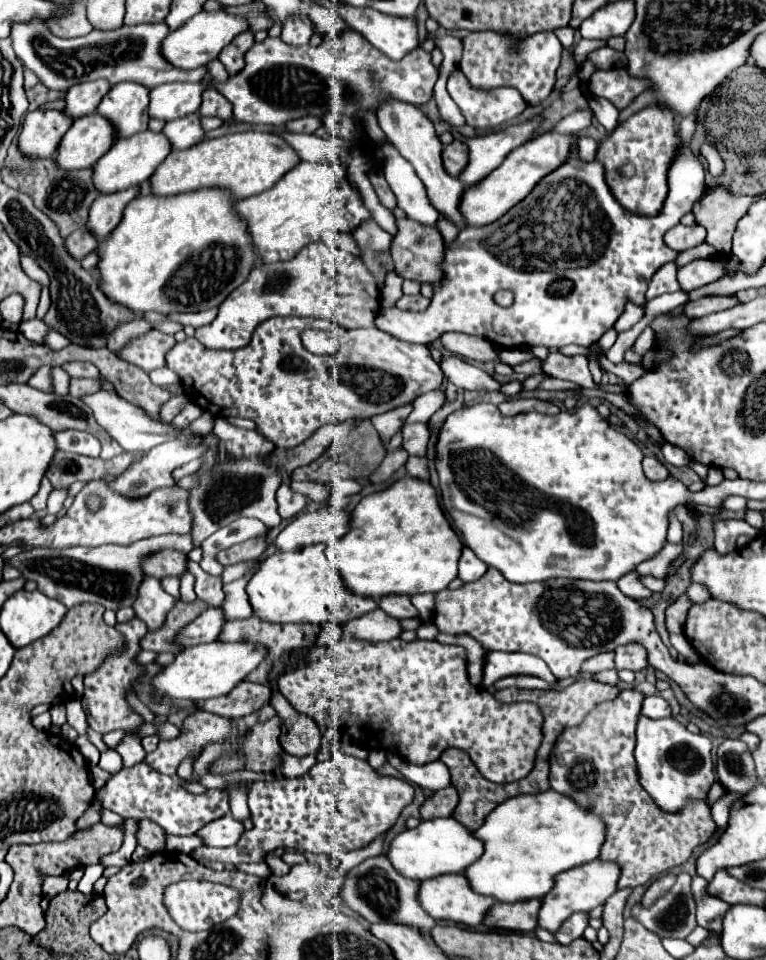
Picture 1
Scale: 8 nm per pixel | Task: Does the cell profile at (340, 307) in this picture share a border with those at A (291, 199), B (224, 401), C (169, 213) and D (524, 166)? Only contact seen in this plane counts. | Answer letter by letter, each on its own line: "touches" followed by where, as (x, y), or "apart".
A: touches (291, 257)
B: touches (237, 347)
C: touches (240, 284)
D: apart

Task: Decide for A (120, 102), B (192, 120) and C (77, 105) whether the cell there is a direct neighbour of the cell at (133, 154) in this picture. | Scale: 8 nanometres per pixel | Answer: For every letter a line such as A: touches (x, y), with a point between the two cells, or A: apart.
A: touches (131, 135)
B: touches (168, 140)
C: apart

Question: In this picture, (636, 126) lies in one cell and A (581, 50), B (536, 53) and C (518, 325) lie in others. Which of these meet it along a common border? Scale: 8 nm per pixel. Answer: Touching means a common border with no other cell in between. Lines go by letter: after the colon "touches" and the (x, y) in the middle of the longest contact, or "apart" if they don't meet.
A: apart
B: apart
C: touches (666, 177)

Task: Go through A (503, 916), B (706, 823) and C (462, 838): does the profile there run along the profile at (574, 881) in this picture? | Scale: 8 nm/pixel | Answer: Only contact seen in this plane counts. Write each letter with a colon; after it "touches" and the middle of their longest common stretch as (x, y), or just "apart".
A: touches (538, 912)
B: touches (617, 866)
C: apart

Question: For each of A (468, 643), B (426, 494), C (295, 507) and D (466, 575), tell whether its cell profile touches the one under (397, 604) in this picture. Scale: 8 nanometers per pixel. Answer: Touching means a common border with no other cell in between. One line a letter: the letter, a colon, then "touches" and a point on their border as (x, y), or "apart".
A: apart
B: touches (394, 594)
C: apart
D: apart

